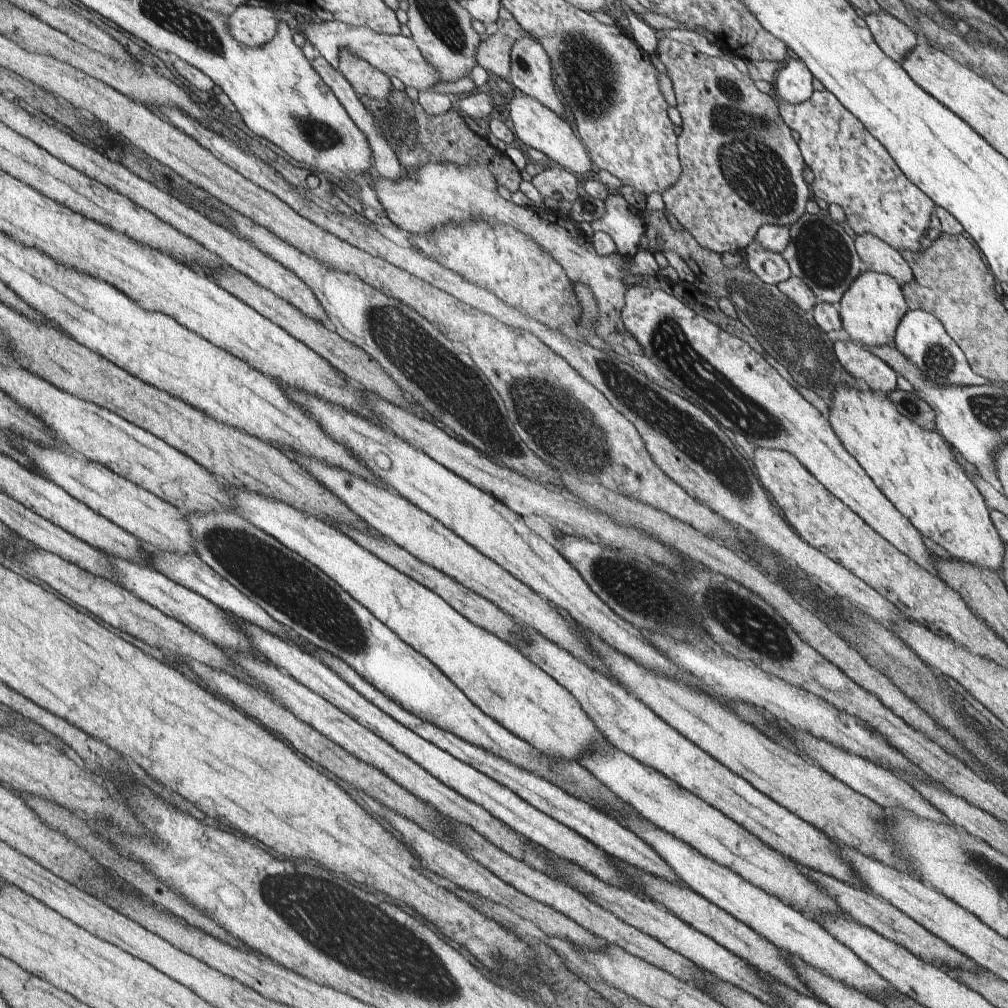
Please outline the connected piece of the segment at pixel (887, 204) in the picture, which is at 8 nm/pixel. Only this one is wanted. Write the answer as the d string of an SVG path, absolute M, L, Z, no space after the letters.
M828 90L813 91L812 96L804 102L790 104L782 98L779 107L782 109L783 119L800 134L798 142L808 168L814 174L814 182L810 185L812 197L822 198L829 205L842 206L847 222L856 235L869 232L884 240L886 244L900 251L918 252L924 249L920 239L926 236L930 218L934 212L934 201L920 190L901 171L898 163L890 156L882 143L870 134L870 131Z

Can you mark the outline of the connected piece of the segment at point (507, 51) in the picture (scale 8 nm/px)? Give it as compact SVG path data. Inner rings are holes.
M501 6L497 20L498 29L495 34L486 36L478 48L479 65L488 72L494 72L502 79L511 78L511 48L518 40L532 37L519 22Z

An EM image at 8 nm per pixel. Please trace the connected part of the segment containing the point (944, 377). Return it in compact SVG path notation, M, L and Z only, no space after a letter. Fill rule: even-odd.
M907 309L906 314L900 320L895 332L895 344L897 349L908 360L911 360L915 367L918 367L925 376L925 379L930 379L933 383L939 385L954 385L954 386L970 386L970 385L990 385L991 381L984 377L978 376L971 368L962 349L950 338L943 324L928 311L922 309Z

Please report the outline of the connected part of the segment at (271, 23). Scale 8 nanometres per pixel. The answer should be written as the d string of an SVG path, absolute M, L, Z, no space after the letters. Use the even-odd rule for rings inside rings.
M257 3L240 5L229 15L229 31L242 45L263 47L278 30L277 12Z

